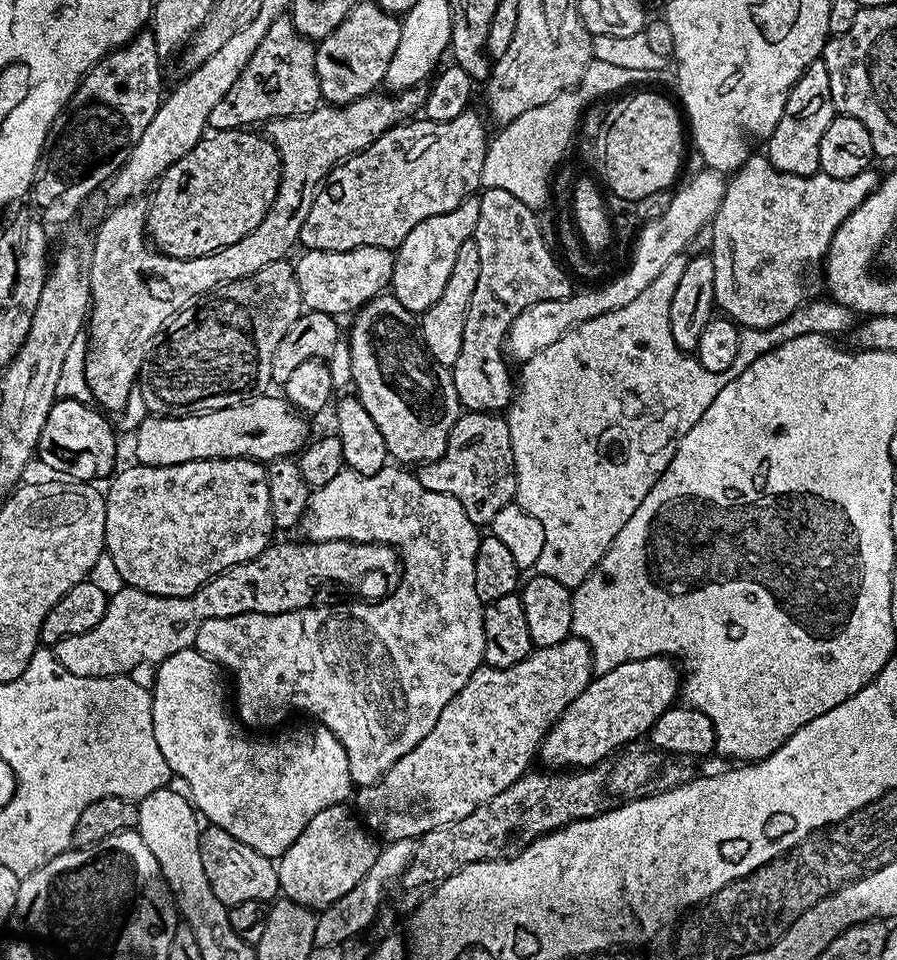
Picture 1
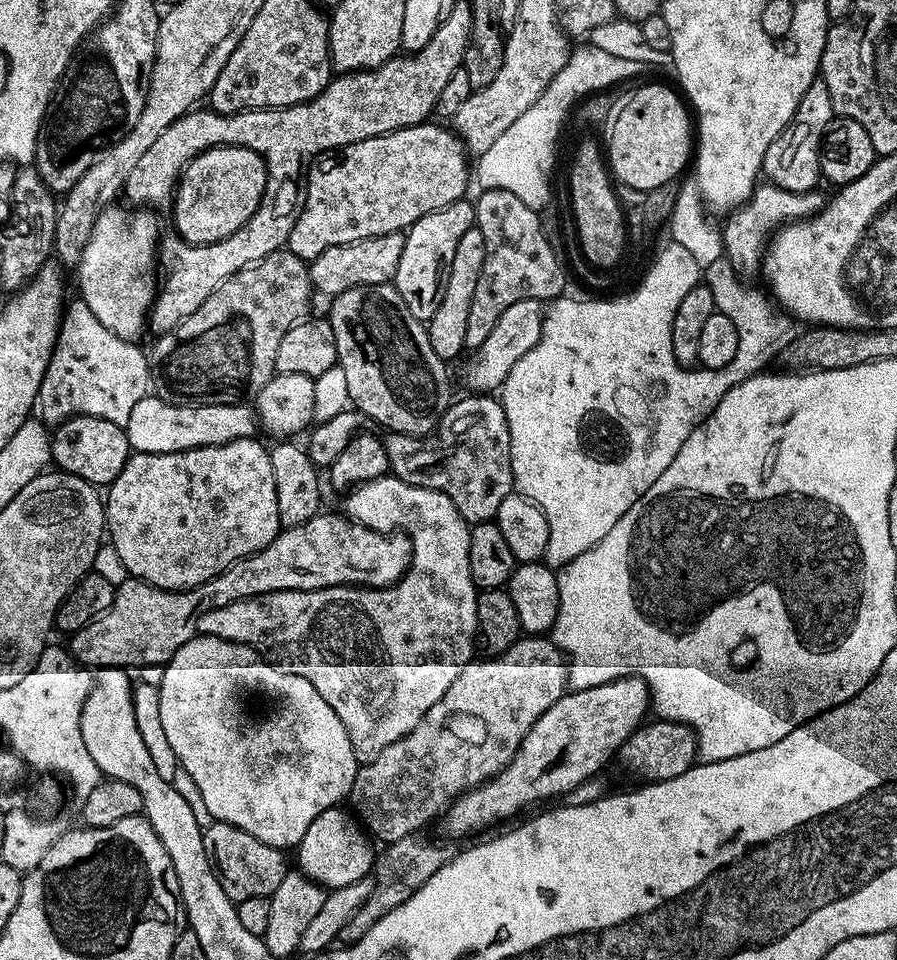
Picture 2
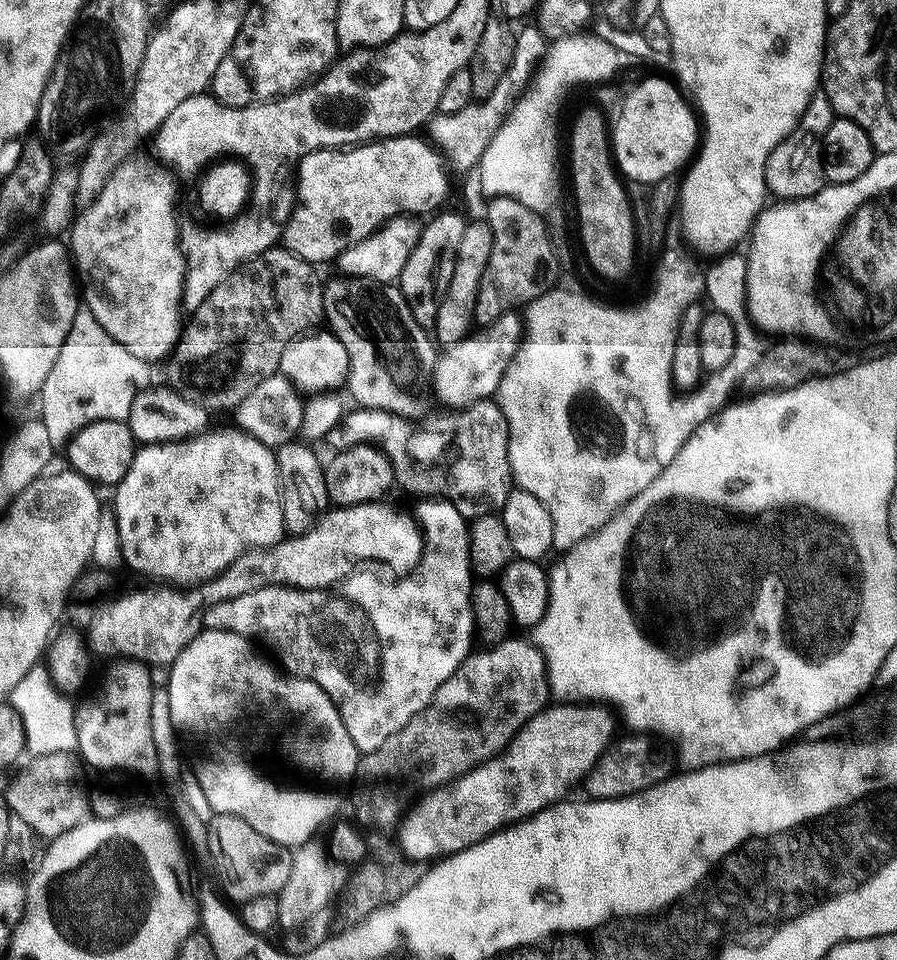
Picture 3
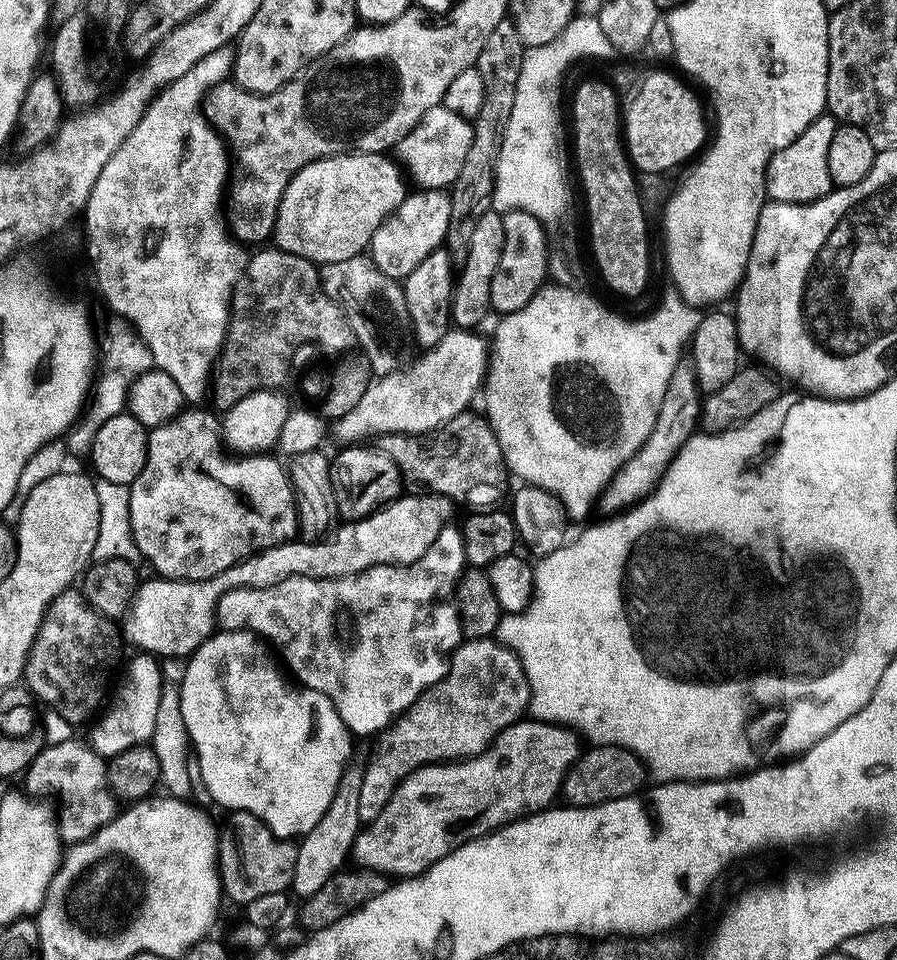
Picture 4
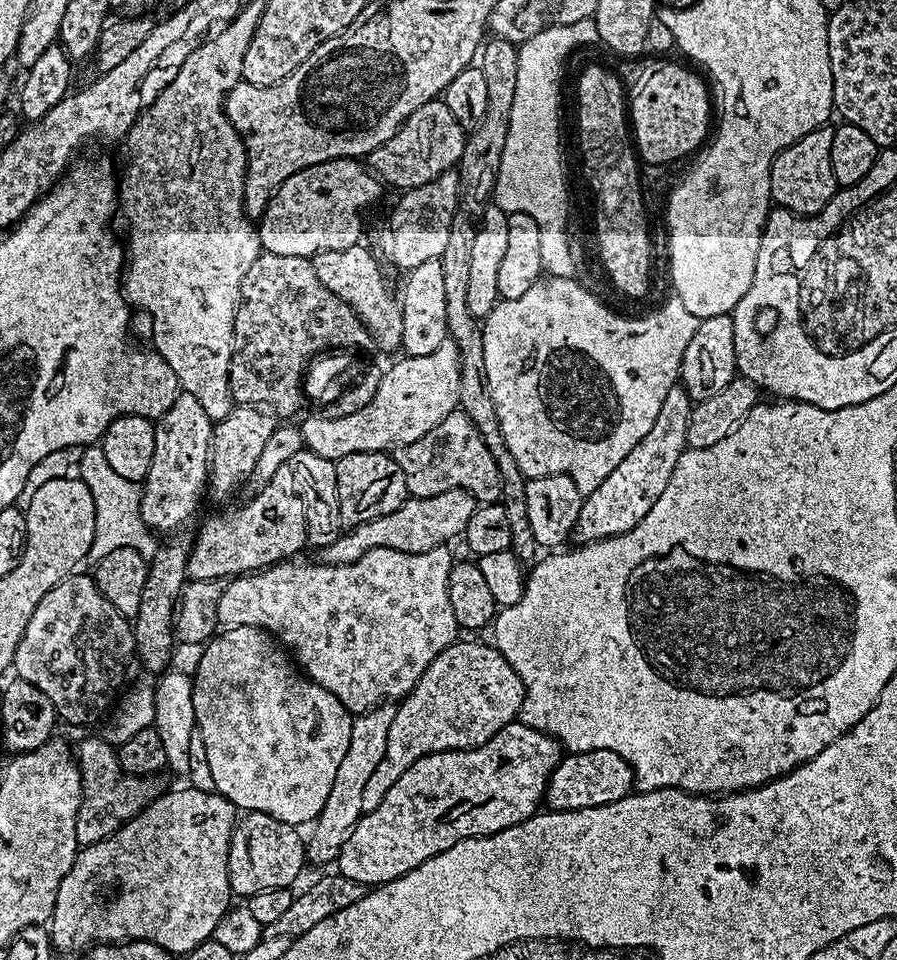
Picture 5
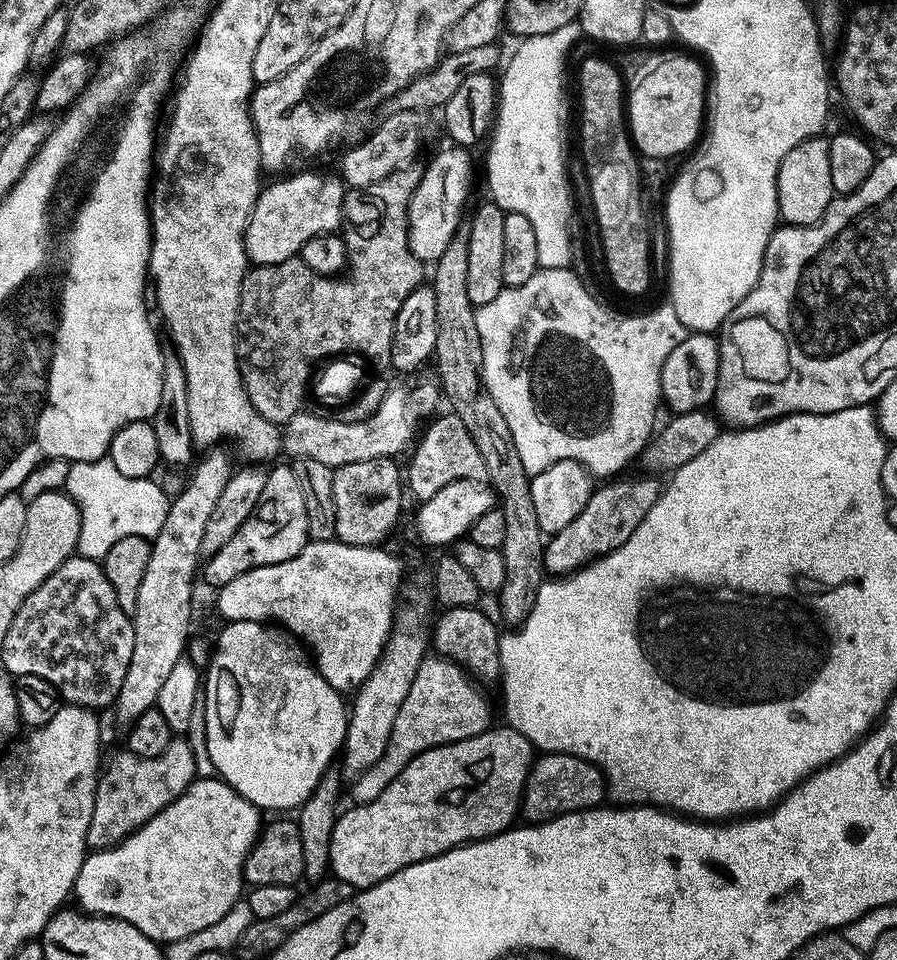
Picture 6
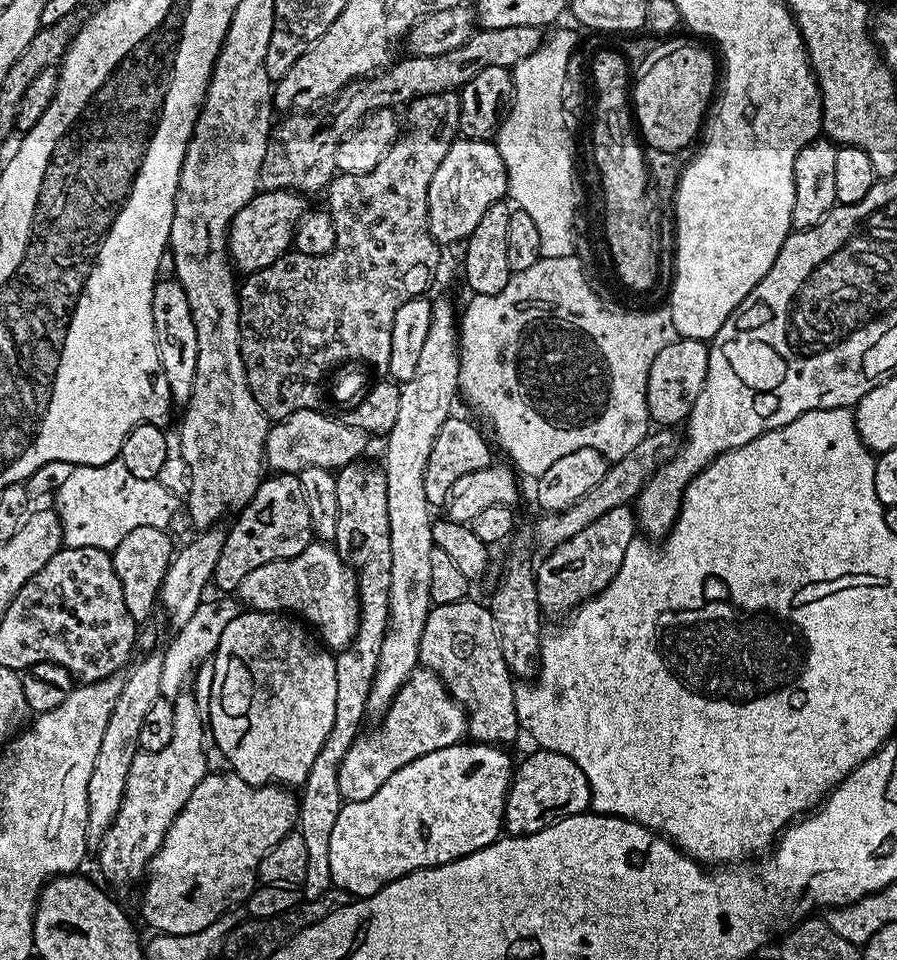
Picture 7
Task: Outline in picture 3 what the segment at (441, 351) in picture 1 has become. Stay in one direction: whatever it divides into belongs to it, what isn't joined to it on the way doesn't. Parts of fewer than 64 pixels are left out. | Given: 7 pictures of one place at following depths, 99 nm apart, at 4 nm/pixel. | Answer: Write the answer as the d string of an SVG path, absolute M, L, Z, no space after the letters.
M472 218L465 223L462 238L456 242L454 274L450 274L450 286L446 286L446 294L440 301L434 329L434 340L437 345L457 344L459 340L468 339L473 331L478 290L482 286L482 274L486 274L486 264L490 262L490 252L493 246L494 234L487 219Z

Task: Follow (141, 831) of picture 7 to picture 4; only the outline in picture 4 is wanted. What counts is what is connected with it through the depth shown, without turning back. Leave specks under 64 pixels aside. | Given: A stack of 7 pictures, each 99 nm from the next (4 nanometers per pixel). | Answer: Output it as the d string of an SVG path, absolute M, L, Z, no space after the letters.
M79 738L66 742L48 744L33 758L23 773L23 791L29 797L57 796L60 799L58 827L64 842L87 840L103 824L109 824L114 815L114 797L108 788L108 766L105 757L98 755L87 743Z

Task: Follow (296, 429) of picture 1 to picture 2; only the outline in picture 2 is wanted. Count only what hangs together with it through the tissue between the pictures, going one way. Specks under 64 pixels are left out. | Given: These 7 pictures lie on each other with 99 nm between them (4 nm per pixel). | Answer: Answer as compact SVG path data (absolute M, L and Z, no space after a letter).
M145 398L138 402L130 413L126 431L128 447L132 452L149 452L150 454L185 452L191 448L205 448L235 440L247 440L257 435L256 414L247 403L193 406L187 402L173 402L167 398L159 399Z

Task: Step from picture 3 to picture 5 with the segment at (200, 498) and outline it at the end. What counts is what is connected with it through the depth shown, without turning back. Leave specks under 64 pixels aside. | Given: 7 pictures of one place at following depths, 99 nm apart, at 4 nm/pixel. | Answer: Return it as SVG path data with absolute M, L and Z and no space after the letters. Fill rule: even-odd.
M177 391L170 410L155 421L154 462L150 462L148 476L142 482L140 512L153 529L168 528L184 520L196 508L196 499L202 496L202 436L211 433L214 422L198 406L194 394ZM287 466L279 468L260 492L253 495L245 508L233 514L232 520L208 520L200 532L200 541L188 553L188 574L192 580L223 580L263 570L295 557L295 552L305 551L306 514L302 510L302 498L294 482L294 474Z

